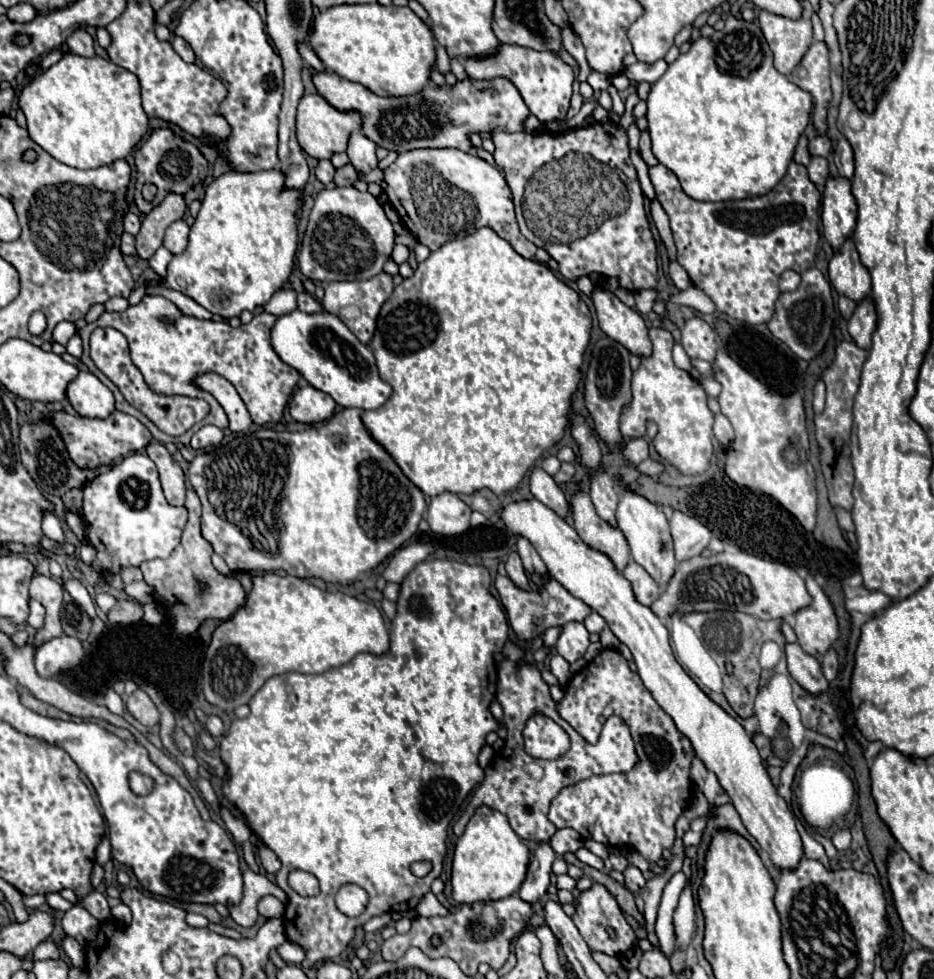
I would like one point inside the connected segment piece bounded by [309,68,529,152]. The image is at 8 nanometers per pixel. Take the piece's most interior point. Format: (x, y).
(445, 116)

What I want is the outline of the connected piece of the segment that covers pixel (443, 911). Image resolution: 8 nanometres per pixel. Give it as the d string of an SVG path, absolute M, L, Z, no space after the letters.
M427 892L415 910L419 916L447 916L449 914L449 910L435 898L433 892Z

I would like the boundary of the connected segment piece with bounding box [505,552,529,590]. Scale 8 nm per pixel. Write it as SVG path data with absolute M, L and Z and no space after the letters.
M511 552L509 558L505 560L505 570L507 570L507 576L519 586L519 588L525 588L529 590L529 582L527 582L527 576L525 576L525 570L523 570L523 564L521 564L521 558L517 552Z

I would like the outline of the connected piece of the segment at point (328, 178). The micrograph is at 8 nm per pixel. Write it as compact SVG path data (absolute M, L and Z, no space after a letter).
M319 160L317 168L315 168L315 176L317 176L317 180L323 182L323 184L327 186L327 184L333 182L333 174L335 174L333 164L331 164L329 160Z

